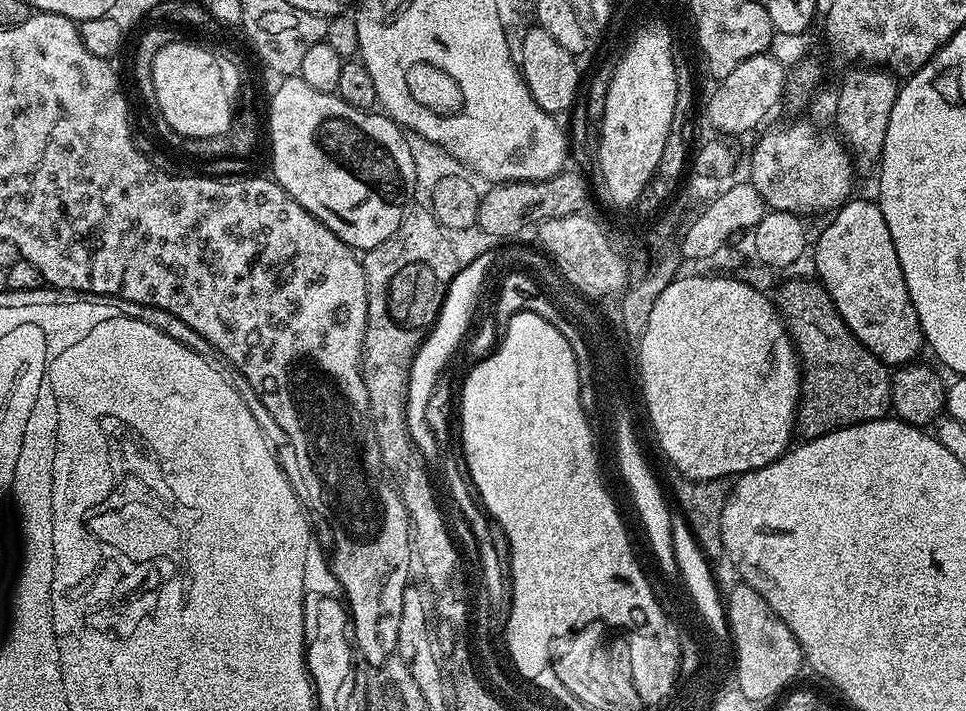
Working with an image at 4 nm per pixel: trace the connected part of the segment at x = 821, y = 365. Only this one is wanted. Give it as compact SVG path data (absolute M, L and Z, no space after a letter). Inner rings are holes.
M788 280L785 284L783 281L774 292L774 303L788 328L788 337L792 339L802 369L795 431L799 435L801 432L805 441L846 426L882 420L892 412L892 377L889 369L848 329L824 285L812 280Z

